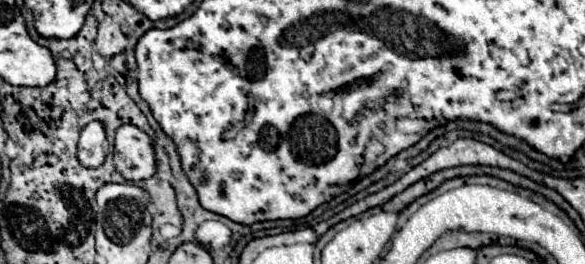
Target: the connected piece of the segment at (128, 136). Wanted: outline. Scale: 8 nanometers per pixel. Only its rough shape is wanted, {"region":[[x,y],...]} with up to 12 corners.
{"region":[[135,125],[115,135],[115,167],[127,181],[153,177],[151,137]]}

